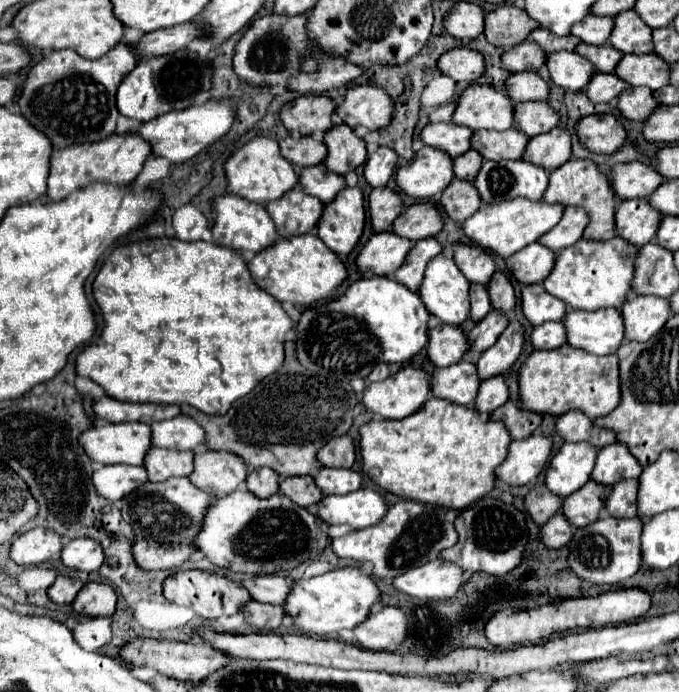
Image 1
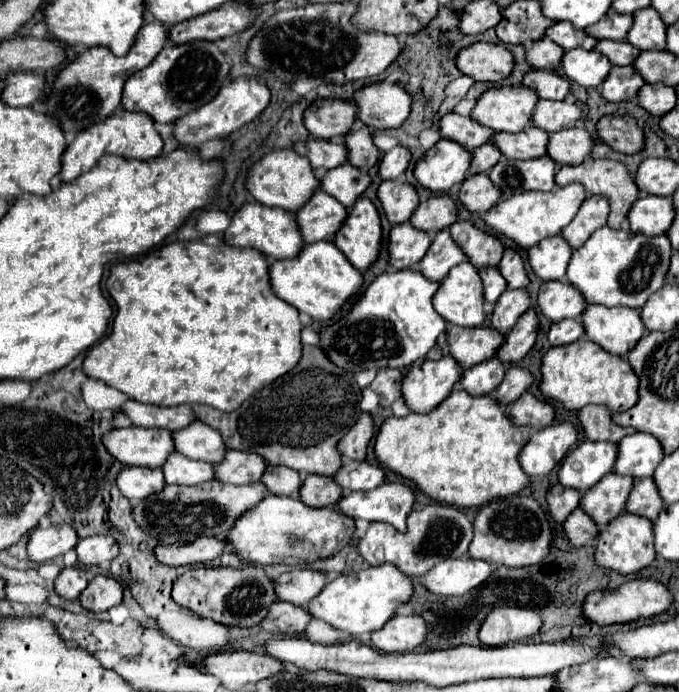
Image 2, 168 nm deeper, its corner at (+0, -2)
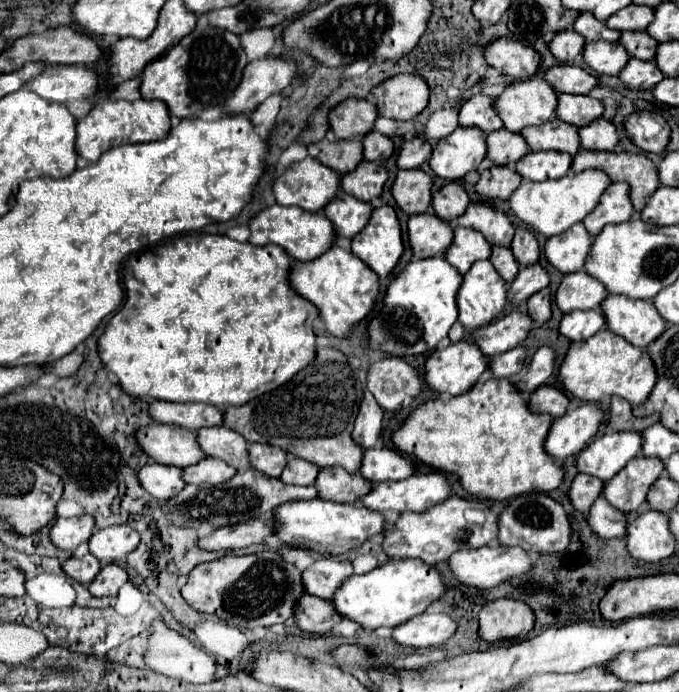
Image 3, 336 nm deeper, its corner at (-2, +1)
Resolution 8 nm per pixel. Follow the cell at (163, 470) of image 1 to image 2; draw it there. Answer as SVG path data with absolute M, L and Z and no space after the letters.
M175 452L167 458L167 464L163 466L163 474L165 474L167 484L197 486L197 484L213 480L215 478L215 468L209 462L191 460L191 458Z

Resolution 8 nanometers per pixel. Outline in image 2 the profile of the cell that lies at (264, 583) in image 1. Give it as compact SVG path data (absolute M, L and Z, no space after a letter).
M295 568L275 578L275 592L279 600L305 606L311 602L327 584L327 574L315 568Z

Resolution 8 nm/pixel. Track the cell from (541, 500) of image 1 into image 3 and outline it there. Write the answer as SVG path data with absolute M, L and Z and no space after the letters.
M577 475L569 489L569 501L577 511L587 513L591 503L601 495L601 489L603 489L603 481L599 481L597 477Z

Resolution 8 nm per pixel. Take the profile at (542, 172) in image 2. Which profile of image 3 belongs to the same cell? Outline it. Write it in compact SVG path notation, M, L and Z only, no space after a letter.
M537 151L527 153L523 159L517 161L515 171L529 181L545 181L545 179L559 179L569 173L571 155L561 151Z

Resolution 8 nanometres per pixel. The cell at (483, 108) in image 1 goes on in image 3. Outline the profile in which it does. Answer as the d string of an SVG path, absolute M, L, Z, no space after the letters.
M541 79L515 81L505 87L505 91L495 99L495 109L505 129L519 133L523 127L541 125L555 115L557 95L553 87Z

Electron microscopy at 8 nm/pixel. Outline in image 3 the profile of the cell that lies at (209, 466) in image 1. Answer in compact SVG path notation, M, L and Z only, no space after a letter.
M261 443L249 445L251 467L265 473L267 477L279 477L283 467L287 465L287 459L289 459L287 453L273 445L261 445Z

